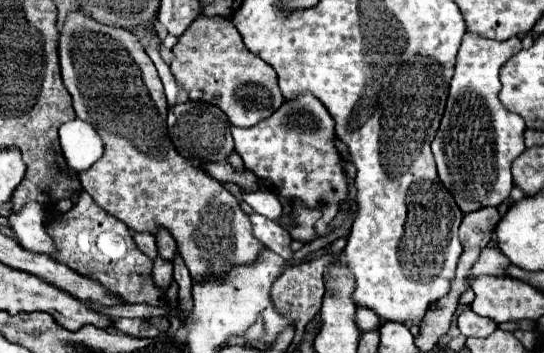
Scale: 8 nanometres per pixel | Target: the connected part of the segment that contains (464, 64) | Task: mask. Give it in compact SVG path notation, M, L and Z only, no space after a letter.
M466 33L462 37L462 47L456 57L454 77L450 81L446 111L444 111L440 129L432 141L432 153L436 157L440 181L452 193L452 197L456 199L462 213L472 213L474 209L482 209L482 207L494 207L496 199L500 205L504 199L508 199L508 195L512 191L510 167L516 161L516 157L520 157L526 151L524 137L522 137L526 125L524 125L524 119L520 119L516 113L510 113L498 99L500 87L502 87L498 73L500 73L500 67L504 65L504 61L508 61L508 57L518 53L520 49L522 49L522 45L520 45L518 37L512 37L502 43L478 37L474 33Z

